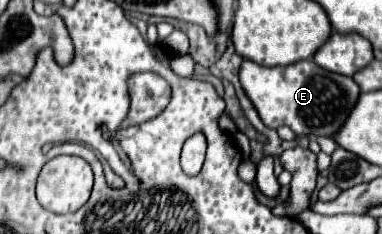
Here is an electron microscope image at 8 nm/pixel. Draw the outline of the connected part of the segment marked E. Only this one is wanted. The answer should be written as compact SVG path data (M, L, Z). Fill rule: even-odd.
M244 60L240 64L240 84L258 114L272 114L274 118L282 114L282 126L288 126L296 136L334 136L360 96L360 88L352 78L328 72L312 60L274 68Z

